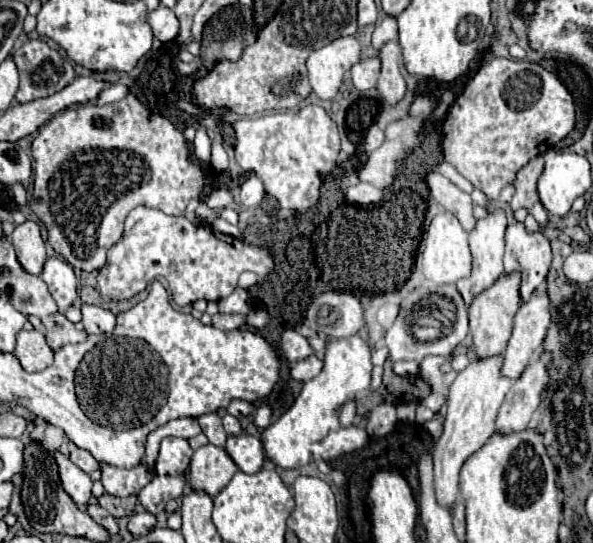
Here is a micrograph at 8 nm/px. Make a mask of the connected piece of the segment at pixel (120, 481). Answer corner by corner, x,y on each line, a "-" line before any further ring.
102,463
102,485
106,493
116,495
116,497
128,497
128,495
138,495
140,489
152,481
152,473
146,467
146,463
140,463
138,467
132,469
120,469

